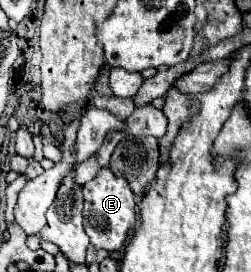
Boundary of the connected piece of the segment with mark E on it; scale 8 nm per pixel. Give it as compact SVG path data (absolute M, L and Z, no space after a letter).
M102 167L98 175L82 187L82 195L84 195L84 231L90 237L92 245L96 249L120 251L130 241L130 235L138 225L136 201L128 181L124 181L124 177L116 177L108 167Z

